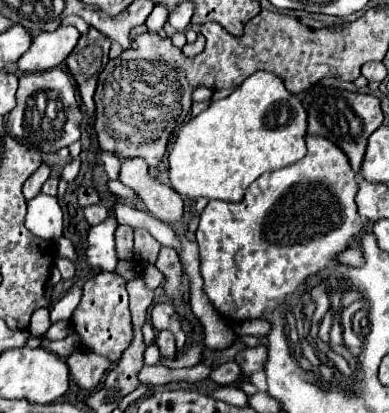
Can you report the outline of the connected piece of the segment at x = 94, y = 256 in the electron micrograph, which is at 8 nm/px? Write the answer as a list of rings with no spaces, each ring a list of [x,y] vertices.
[[[109,215],[103,223],[97,227],[91,227],[87,233],[87,267],[97,271],[115,271],[117,265],[117,253],[115,253],[115,229],[117,221],[113,215]]]

